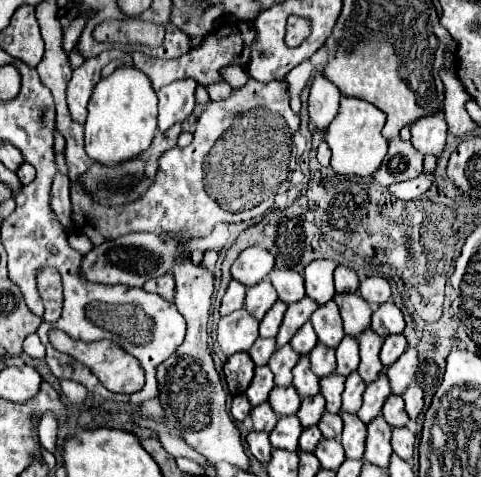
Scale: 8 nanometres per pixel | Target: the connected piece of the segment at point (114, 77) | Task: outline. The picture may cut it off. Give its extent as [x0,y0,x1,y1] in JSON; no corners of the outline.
[85,68,157,166]

